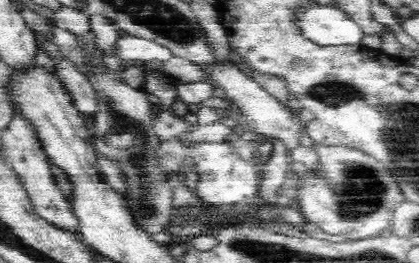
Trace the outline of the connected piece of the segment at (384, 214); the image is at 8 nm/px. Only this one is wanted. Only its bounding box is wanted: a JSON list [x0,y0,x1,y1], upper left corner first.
[296,135,403,239]

